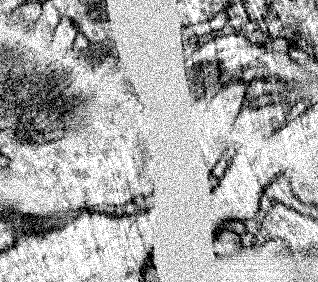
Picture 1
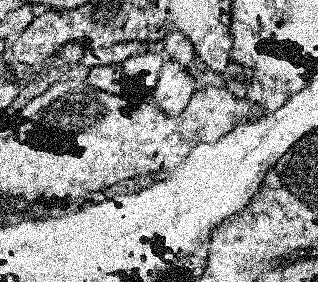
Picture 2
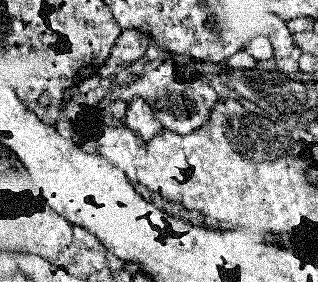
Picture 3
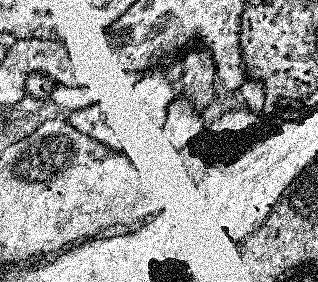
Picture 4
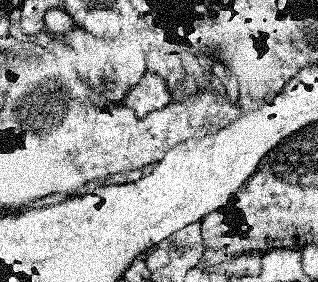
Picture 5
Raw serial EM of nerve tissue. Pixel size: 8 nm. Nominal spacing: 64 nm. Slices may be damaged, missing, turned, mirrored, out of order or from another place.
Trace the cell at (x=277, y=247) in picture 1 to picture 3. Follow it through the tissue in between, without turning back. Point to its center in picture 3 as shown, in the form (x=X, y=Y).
(x=55, y=281)

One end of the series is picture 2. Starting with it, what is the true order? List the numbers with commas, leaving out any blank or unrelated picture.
2, 4, 5, 3, 1

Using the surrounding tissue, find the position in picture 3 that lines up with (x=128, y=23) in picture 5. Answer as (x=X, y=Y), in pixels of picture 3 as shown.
(x=189, y=43)

